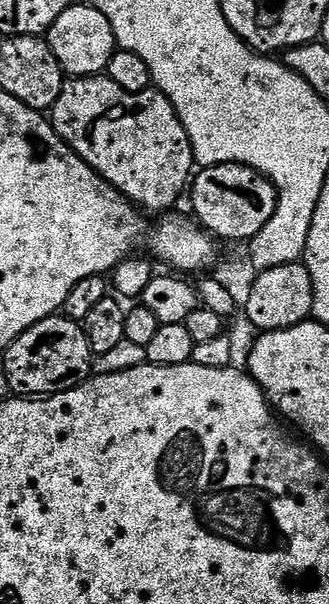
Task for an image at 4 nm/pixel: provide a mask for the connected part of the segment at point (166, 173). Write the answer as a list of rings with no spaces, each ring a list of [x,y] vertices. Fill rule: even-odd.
[[[107,75],[81,76],[67,81],[58,94],[58,102],[50,113],[56,133],[75,150],[108,184],[114,185],[137,208],[148,212],[167,213],[180,195],[185,195],[194,176],[190,138],[174,110],[162,93],[155,90],[127,92]]]

